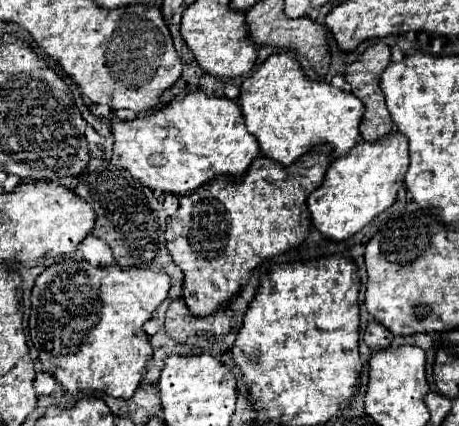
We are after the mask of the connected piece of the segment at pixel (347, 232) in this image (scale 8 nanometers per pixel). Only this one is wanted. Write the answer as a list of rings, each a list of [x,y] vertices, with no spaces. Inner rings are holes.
[[[394,131],[388,139],[382,139],[380,143],[360,141],[348,155],[332,161],[326,171],[324,183],[314,193],[310,193],[306,203],[314,229],[332,241],[350,239],[374,217],[394,205],[406,171],[408,143],[398,131]]]

